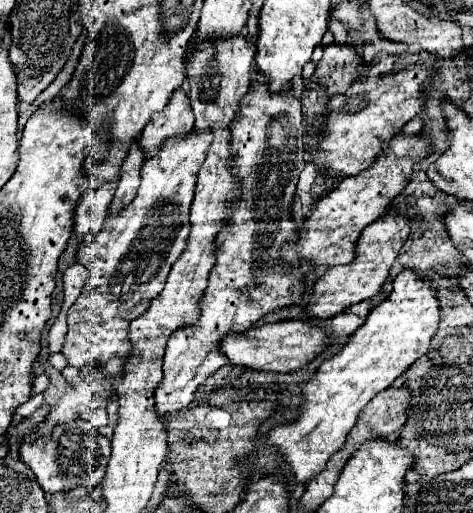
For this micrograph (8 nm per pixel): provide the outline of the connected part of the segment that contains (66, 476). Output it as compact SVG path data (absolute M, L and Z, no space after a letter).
M81 418L55 426L49 440L23 442L19 448L21 460L33 470L39 486L49 496L55 492L69 492L81 486L95 488L103 480L109 454L111 454L109 440L103 438L97 432L97 428L93 428L89 422L83 422Z

